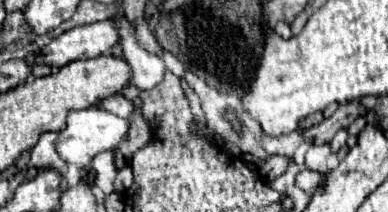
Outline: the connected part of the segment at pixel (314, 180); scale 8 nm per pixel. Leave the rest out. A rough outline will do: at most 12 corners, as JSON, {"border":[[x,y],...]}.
{"border":[[304,169],[296,177],[296,185],[306,193],[324,187],[328,173]]}

